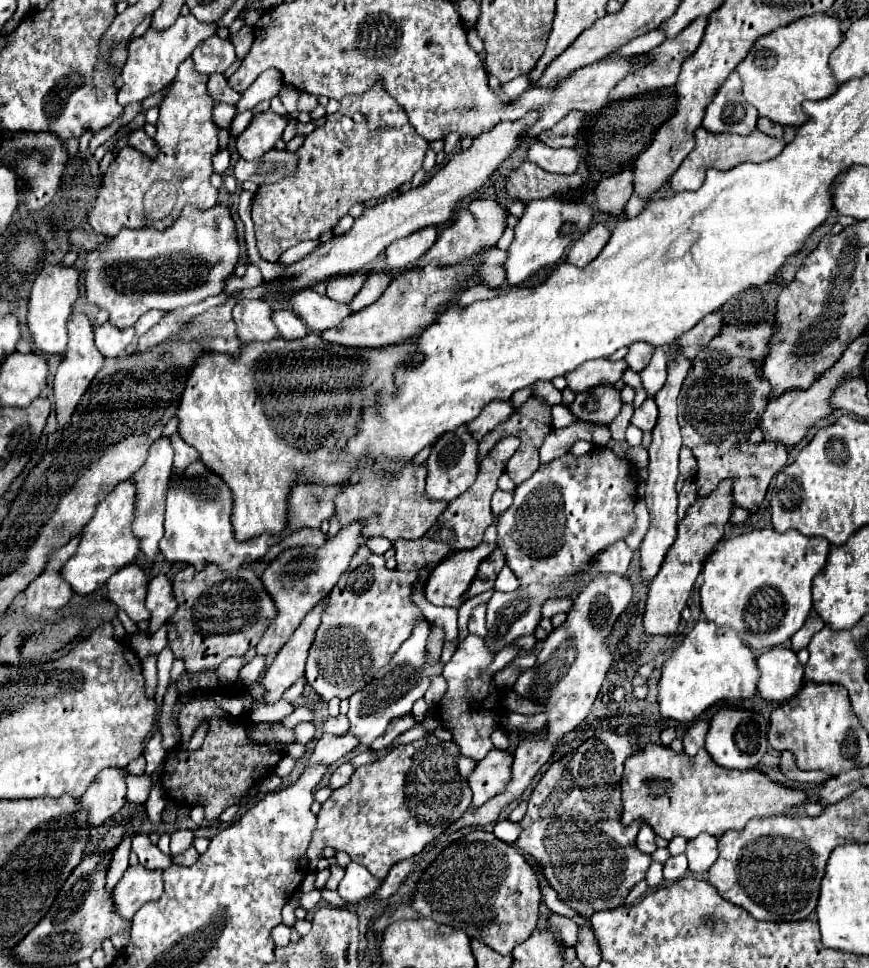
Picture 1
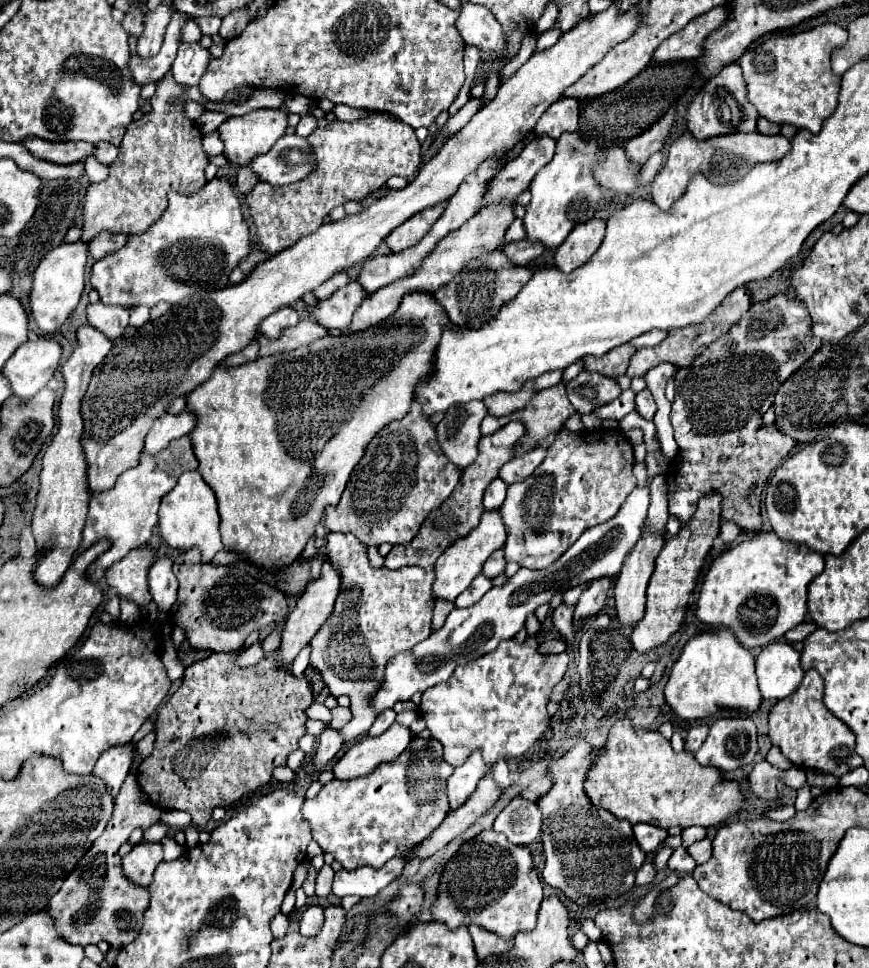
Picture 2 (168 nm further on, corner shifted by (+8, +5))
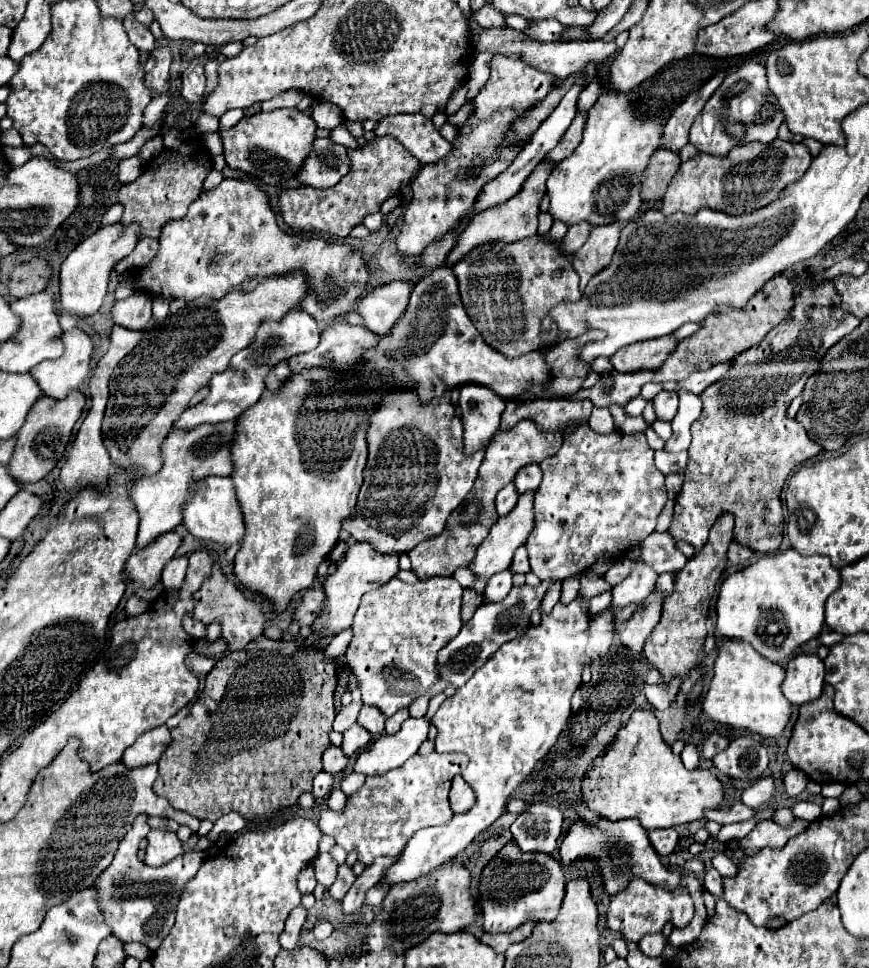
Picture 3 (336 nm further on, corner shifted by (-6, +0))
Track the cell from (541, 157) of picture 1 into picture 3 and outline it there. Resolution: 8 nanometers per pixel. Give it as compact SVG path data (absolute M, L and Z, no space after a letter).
M657 150L651 156L647 168L643 170L643 180L641 180L643 202L655 202L665 196L671 178L679 170L679 164L681 162L677 152L671 150Z

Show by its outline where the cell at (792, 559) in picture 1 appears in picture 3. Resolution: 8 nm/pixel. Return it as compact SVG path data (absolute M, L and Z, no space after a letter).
M793 548L773 552L723 580L717 598L717 632L723 638L745 640L767 660L785 664L801 644L821 632L825 600L839 584L839 570L827 556L801 556Z

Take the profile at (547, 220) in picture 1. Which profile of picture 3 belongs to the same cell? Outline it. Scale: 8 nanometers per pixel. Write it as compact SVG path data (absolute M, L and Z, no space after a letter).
M603 92L587 114L581 144L547 180L547 196L551 200L549 214L565 226L581 222L589 222L591 226L629 222L641 208L641 172L649 156L659 148L663 124L665 118L645 120L635 116L635 94Z

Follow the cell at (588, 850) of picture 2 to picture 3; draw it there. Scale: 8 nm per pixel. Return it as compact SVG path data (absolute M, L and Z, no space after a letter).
M599 818L595 822L575 820L569 826L569 832L559 848L559 856L561 856L563 866L569 866L581 858L591 858L595 864L599 864L599 872L601 872L601 880L603 880L603 888L605 888L607 896L623 892L623 888L627 888L627 884L633 878L643 878L649 884L661 886L667 890L675 890L677 886L685 886L687 892L691 892L691 898L695 902L695 916L687 924L687 928L673 928L669 934L669 942L671 942L671 946L681 948L699 936L701 926L707 918L707 910L705 910L703 896L701 896L701 888L703 888L701 882L693 874L685 874L685 878L683 878L681 874L667 870L661 864L659 854L651 848L651 842L647 838L647 830L639 824L639 820L619 820L619 822L611 822L607 818Z

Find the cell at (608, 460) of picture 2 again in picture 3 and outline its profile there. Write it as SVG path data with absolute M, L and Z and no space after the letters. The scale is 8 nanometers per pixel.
M587 424L573 430L563 438L561 450L541 462L543 482L535 492L533 514L535 524L527 538L527 552L531 562L531 572L541 580L565 580L583 572L587 564L595 560L595 556L603 552L627 552L627 548L639 546L657 524L657 516L667 502L665 492L665 476L653 464L653 450L649 448L645 434L637 432L633 436L611 432L597 434Z

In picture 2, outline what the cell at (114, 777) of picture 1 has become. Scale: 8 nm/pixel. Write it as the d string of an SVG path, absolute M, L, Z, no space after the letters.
M133 741L125 743L125 745L117 745L111 747L109 751L105 751L105 755L101 755L101 759L95 763L93 773L97 777L101 777L107 785L107 791L115 797L121 789L121 783L125 781L127 773L129 773L129 765L133 761Z

